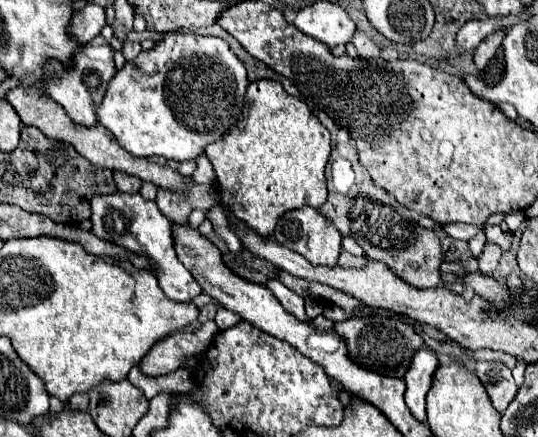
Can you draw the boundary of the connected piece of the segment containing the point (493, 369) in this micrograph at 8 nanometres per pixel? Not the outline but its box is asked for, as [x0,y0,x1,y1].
[475,361,517,413]

